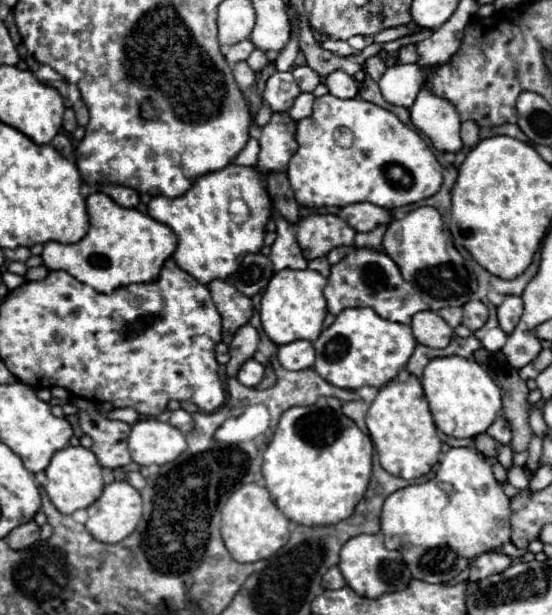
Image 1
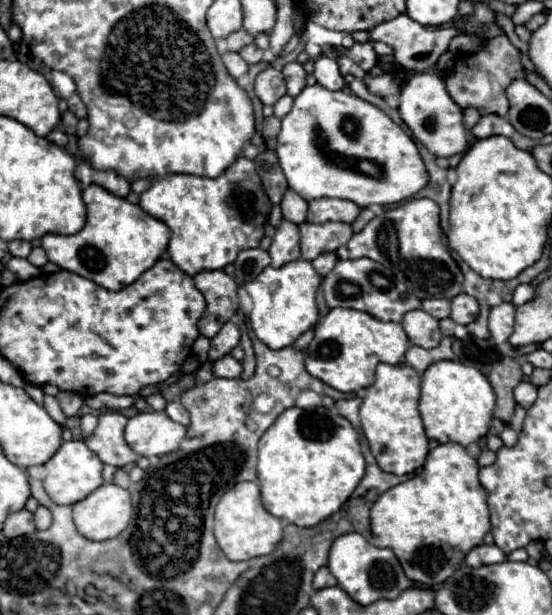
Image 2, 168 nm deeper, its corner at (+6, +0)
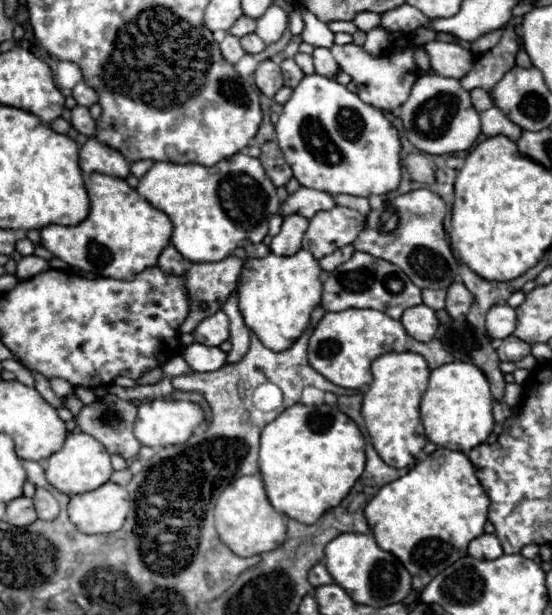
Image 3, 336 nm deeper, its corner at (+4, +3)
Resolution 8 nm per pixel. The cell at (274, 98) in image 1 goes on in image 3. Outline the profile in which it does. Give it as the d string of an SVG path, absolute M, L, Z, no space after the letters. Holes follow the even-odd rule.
M273 60L261 62L255 72L255 84L267 98L273 98L283 88L281 68Z

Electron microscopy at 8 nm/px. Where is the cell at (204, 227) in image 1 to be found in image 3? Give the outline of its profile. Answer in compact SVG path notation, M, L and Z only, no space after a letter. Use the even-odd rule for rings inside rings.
M243 152L211 168L201 164L155 162L139 180L137 192L171 218L175 226L171 244L189 262L217 262L231 256L235 248L263 242L269 218L279 212L275 186L265 176L261 162Z

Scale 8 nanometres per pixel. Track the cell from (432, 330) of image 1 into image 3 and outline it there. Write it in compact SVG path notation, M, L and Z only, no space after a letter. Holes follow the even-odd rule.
M425 304L407 308L401 316L401 324L407 330L407 334L419 342L429 342L435 338L439 320L435 316L435 310L431 310Z

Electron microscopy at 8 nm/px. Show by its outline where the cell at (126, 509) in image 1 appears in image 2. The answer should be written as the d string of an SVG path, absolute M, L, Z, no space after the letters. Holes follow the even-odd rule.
M103 483L85 499L73 505L77 531L91 541L117 537L131 519L131 495L115 483Z

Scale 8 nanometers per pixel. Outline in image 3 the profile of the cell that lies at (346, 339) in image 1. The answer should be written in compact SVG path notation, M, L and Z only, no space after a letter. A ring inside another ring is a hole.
M347 308L341 312L327 312L309 338L309 364L329 382L359 390L373 382L371 362L389 352L405 352L407 332L399 320L393 320L379 310Z

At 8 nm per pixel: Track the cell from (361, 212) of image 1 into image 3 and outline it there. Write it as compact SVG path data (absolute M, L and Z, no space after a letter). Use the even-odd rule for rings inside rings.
M299 188L295 194L291 194L283 204L281 204L281 216L289 214L301 214L303 218L313 218L321 210L335 208L335 198L327 192L321 190L311 190L311 188Z

